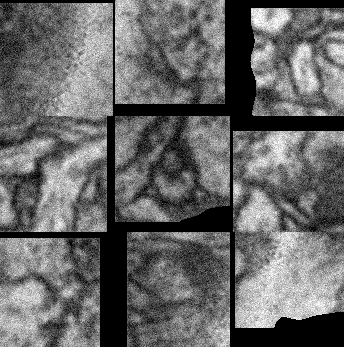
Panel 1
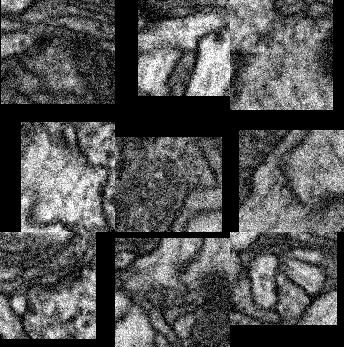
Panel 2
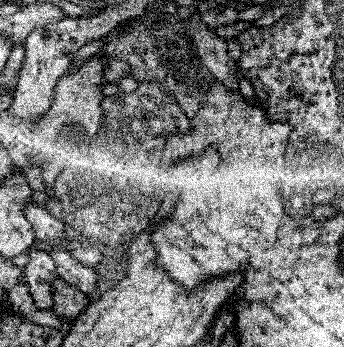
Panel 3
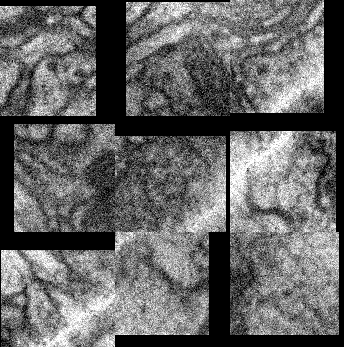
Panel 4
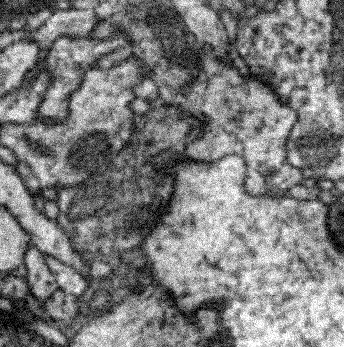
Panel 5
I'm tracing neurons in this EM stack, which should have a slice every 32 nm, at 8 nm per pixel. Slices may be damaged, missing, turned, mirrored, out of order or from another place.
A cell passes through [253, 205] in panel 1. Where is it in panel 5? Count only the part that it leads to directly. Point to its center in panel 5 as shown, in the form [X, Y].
[7, 242]

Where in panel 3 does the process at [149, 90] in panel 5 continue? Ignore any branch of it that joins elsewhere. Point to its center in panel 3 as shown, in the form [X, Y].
[116, 70]

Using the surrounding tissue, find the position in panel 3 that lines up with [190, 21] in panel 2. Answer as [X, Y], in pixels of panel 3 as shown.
[17, 18]

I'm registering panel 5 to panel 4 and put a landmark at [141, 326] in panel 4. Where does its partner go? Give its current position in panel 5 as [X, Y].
[147, 340]

